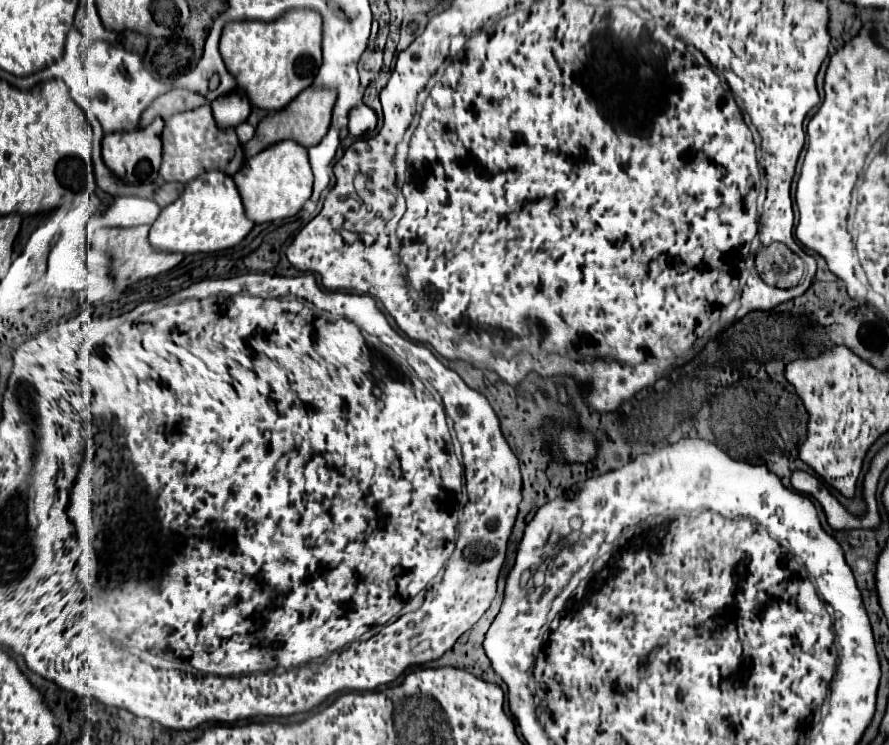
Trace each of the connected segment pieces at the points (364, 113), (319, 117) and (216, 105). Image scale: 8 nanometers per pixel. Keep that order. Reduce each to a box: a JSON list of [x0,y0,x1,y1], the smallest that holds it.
[[349,104,377,136],[243,88,337,158],[211,90,251,128]]

